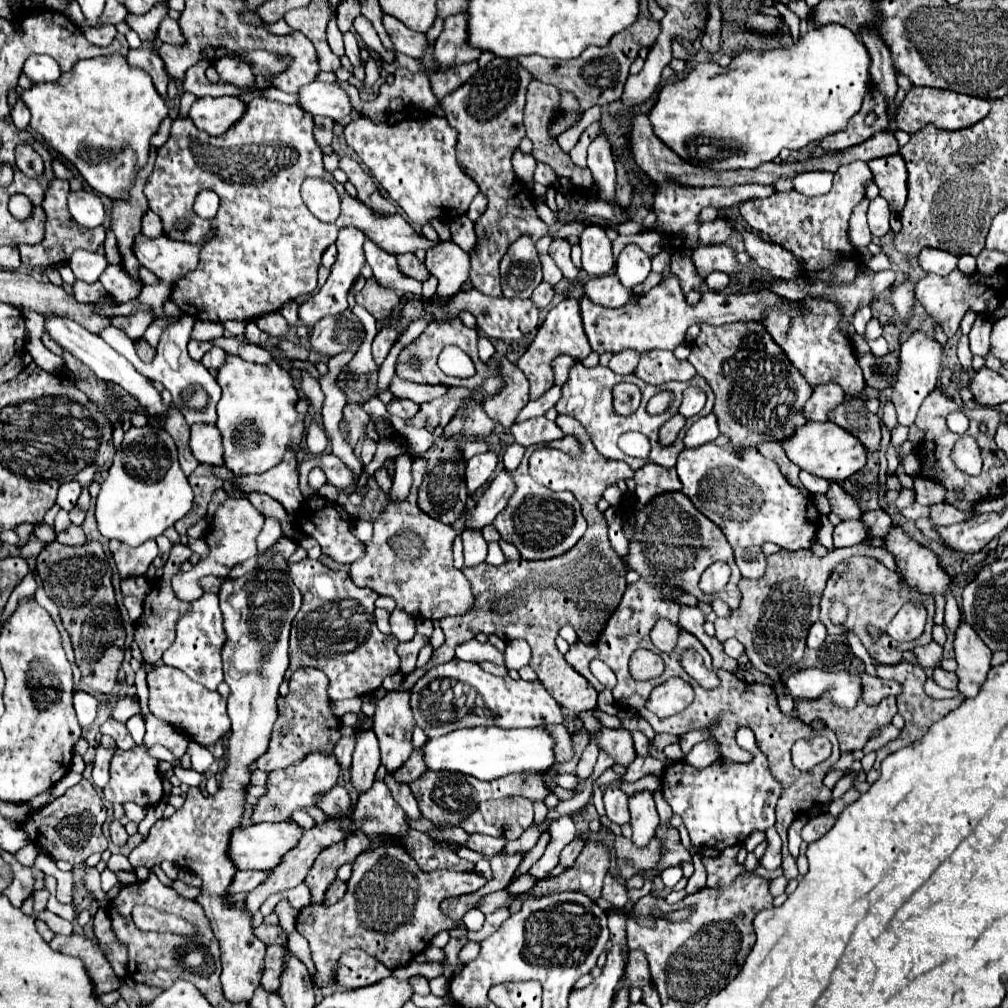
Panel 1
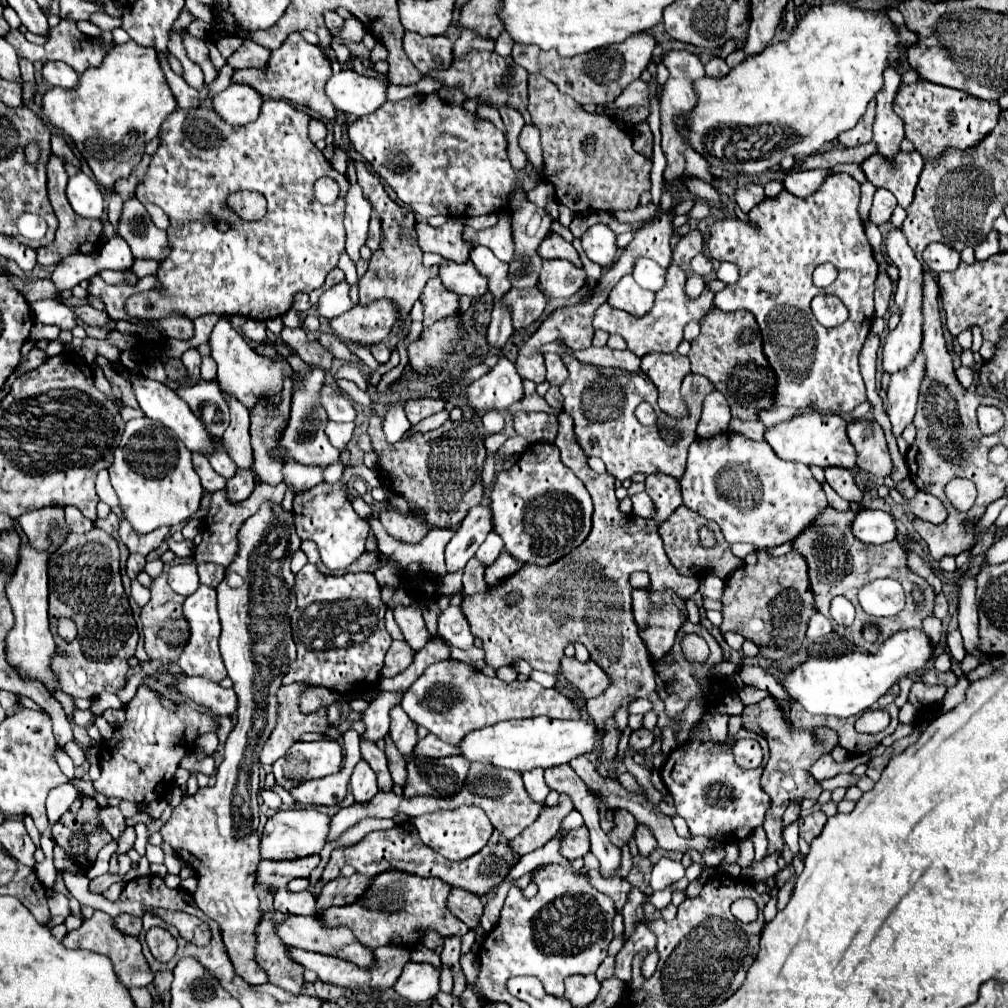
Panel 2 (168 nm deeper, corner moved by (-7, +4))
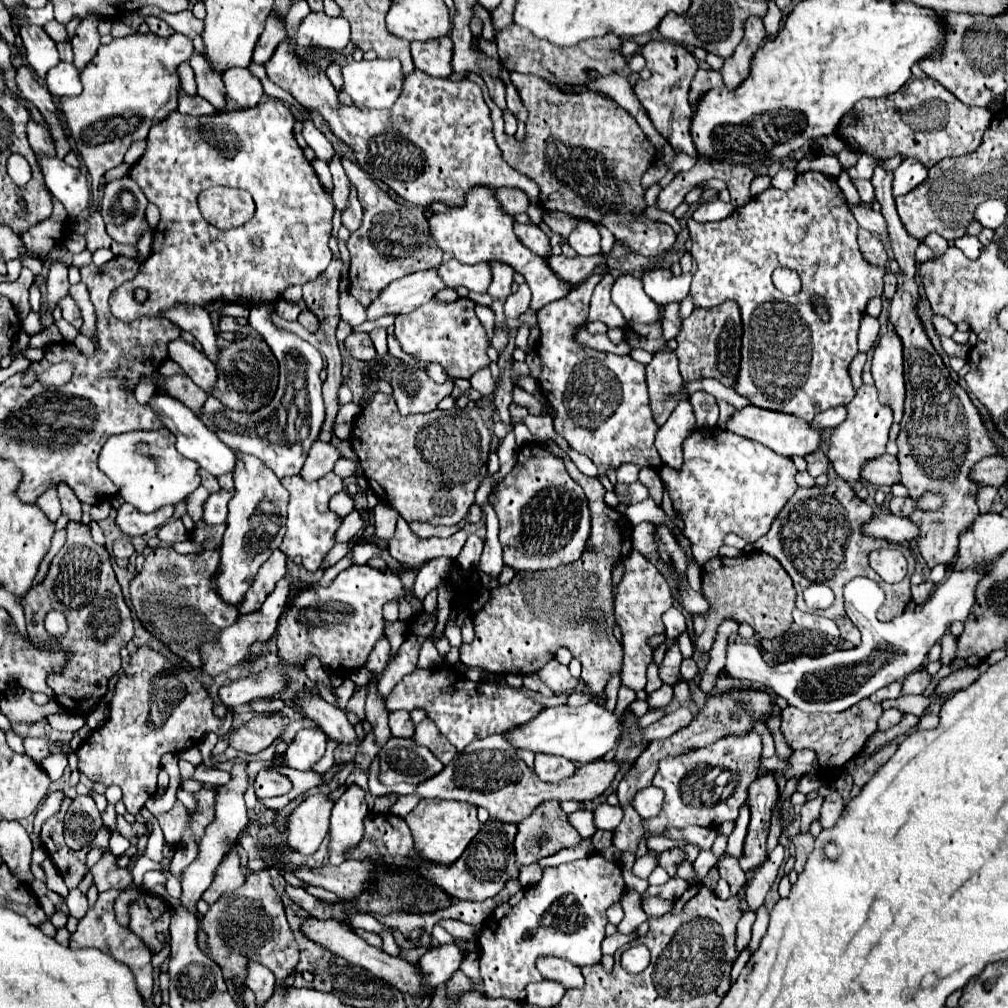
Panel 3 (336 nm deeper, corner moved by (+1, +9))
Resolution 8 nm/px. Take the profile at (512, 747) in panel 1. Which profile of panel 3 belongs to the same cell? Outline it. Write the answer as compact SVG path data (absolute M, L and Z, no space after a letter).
M588 701L580 707L548 707L540 711L536 717L532 717L526 723L514 725L506 729L502 735L514 749L526 749L534 755L546 753L546 755L560 755L574 763L592 763L602 759L616 743L618 737L622 737L626 731L624 721L618 719L612 711L606 711L600 703Z

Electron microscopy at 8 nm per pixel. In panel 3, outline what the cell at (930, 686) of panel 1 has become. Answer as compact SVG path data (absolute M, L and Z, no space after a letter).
M900 695L894 701L884 701L882 707L884 709L896 707L896 709L900 709L904 713L914 713L914 715L920 717L924 713L926 705L930 705L930 701L932 701L932 695Z

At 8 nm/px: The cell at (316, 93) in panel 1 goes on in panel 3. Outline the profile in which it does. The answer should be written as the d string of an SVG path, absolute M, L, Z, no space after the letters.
M398 59L352 61L342 67L342 79L342 91L348 93L356 105L370 109L390 107L404 81Z

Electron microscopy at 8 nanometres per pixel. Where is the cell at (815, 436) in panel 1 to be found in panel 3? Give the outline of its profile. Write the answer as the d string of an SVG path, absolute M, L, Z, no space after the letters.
M746 407L742 411L736 411L732 415L732 419L728 421L728 431L742 435L746 439L758 441L766 447L770 447L772 451L776 451L778 455L786 455L786 457L796 457L796 455L810 455L816 449L822 449L822 429L814 429L808 421L802 421L800 417L788 415L788 413L778 413L778 411L770 411L770 409L762 409L762 407Z

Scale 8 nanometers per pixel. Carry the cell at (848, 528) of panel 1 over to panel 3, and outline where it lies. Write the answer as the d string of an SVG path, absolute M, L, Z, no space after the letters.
M892 513L874 515L872 519L866 521L866 525L862 525L862 533L866 537L886 539L892 543L908 543L908 541L918 539L916 525L910 519L898 517Z

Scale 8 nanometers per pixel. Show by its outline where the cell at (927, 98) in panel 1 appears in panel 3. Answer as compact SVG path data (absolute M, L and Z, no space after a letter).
M910 77L892 95L862 99L854 105L852 113L858 113L858 125L842 131L842 139L848 141L852 149L858 153L878 153L878 157L894 157L896 153L902 153L904 157L918 159L926 169L944 157L960 157L978 149L992 119L988 109L964 105L930 77Z

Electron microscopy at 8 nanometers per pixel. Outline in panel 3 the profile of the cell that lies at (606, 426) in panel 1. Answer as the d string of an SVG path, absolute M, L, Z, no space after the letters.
M598 273L590 275L586 281L582 281L582 285L574 285L566 297L552 301L550 305L546 305L538 311L538 325L542 329L540 345L536 347L536 351L542 359L542 377L538 377L540 391L556 411L556 415L554 415L556 433L560 437L564 437L574 451L588 455L600 473L606 475L610 469L616 471L622 463L634 463L638 467L660 469L664 465L664 461L654 447L654 437L658 433L658 425L652 419L652 413L648 407L644 365L634 361L628 355L620 357L620 355L612 355L612 353L598 353L594 349L576 345L572 341L574 329L588 323L586 313L588 313L590 297L592 297L594 287L598 285L600 279L602 277Z

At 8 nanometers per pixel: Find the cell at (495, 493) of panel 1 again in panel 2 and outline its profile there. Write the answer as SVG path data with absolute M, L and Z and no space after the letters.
M482 504L472 508L446 546L446 572L452 574L462 570L468 564L468 560L476 554L478 546L486 540L490 530L492 510Z

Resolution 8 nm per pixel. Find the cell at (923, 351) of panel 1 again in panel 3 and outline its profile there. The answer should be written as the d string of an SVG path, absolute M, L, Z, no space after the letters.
M862 385L856 391L856 397L846 405L848 407L848 417L844 423L840 423L832 437L830 437L830 449L828 449L828 459L834 467L834 471L846 479L848 483L858 481L860 477L860 469L864 465L864 461L880 457L886 449L888 443L888 431L892 427L892 409L880 401L878 397L878 389L876 387L868 387Z

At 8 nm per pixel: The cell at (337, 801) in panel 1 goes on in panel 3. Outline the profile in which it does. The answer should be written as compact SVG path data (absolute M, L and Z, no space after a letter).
M262 769L256 777L256 795L258 797L278 797L292 791L292 781L278 773L278 771L266 771Z

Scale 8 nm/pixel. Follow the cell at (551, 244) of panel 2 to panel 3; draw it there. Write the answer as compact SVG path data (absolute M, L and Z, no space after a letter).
M514 223L514 233L522 241L522 245L526 249L530 249L532 253L538 253L540 257L548 257L550 255L550 251L552 251L550 239L548 239L548 235L538 225Z

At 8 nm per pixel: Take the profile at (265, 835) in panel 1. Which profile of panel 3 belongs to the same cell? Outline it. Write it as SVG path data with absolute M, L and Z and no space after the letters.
M324 795L306 797L286 819L286 841L288 847L302 855L312 855L318 851L324 835L330 829L332 801Z

